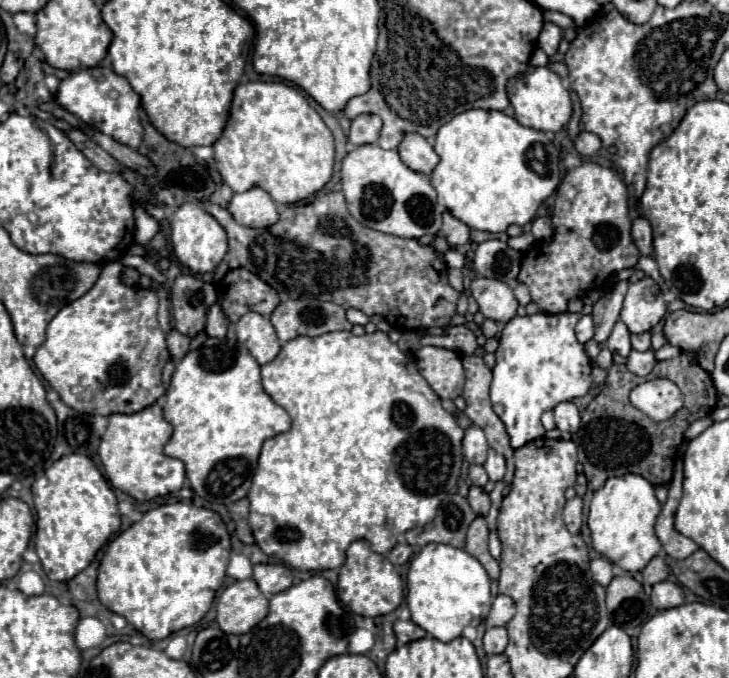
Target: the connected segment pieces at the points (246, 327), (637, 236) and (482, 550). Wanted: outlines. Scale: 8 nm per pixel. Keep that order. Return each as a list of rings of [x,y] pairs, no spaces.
[[[246,313],[236,323],[236,337],[238,343],[242,343],[252,357],[258,361],[258,365],[270,363],[280,353],[280,339],[276,337],[276,331],[272,323],[258,315],[258,313]]]
[[[636,217],[632,221],[632,239],[642,255],[652,253],[652,229],[646,217]]]
[[[476,517],[472,521],[468,535],[466,535],[466,547],[464,549],[482,563],[482,567],[486,569],[490,579],[498,579],[500,567],[498,567],[496,559],[488,553],[488,527],[486,527],[484,517]]]

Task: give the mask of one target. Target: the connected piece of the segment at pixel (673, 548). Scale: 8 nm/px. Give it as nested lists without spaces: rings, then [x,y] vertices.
[[[676,465],[674,469],[674,479],[670,483],[670,491],[668,491],[668,499],[666,503],[662,505],[662,513],[658,515],[656,519],[656,535],[664,547],[664,551],[672,557],[672,559],[686,559],[690,557],[698,545],[680,535],[676,529],[674,529],[674,515],[676,515],[676,509],[678,509],[678,503],[680,503],[680,497],[682,497],[682,467]]]

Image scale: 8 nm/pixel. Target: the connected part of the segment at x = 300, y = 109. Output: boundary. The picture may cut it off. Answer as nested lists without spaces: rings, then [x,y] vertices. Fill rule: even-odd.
[[[285,82],[240,83],[234,89],[228,123],[212,147],[216,169],[234,193],[260,187],[274,201],[290,205],[312,197],[332,177],[332,133],[308,99]]]

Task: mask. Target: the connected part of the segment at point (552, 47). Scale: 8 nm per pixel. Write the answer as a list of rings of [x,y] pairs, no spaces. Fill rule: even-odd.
[[[544,23],[542,27],[542,33],[538,37],[538,47],[548,55],[548,57],[554,57],[556,51],[558,51],[558,45],[560,45],[560,39],[562,39],[562,29],[554,23]]]

